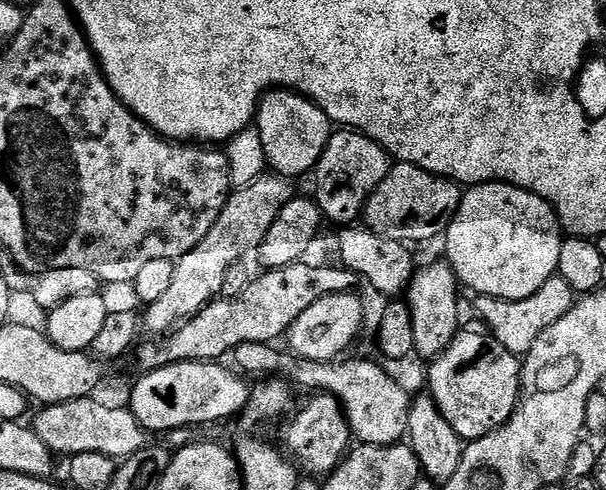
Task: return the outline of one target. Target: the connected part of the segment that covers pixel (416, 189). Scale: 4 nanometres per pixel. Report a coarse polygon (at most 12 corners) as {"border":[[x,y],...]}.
{"border":[[395,162],[364,227],[405,245],[445,236],[464,194]]}

